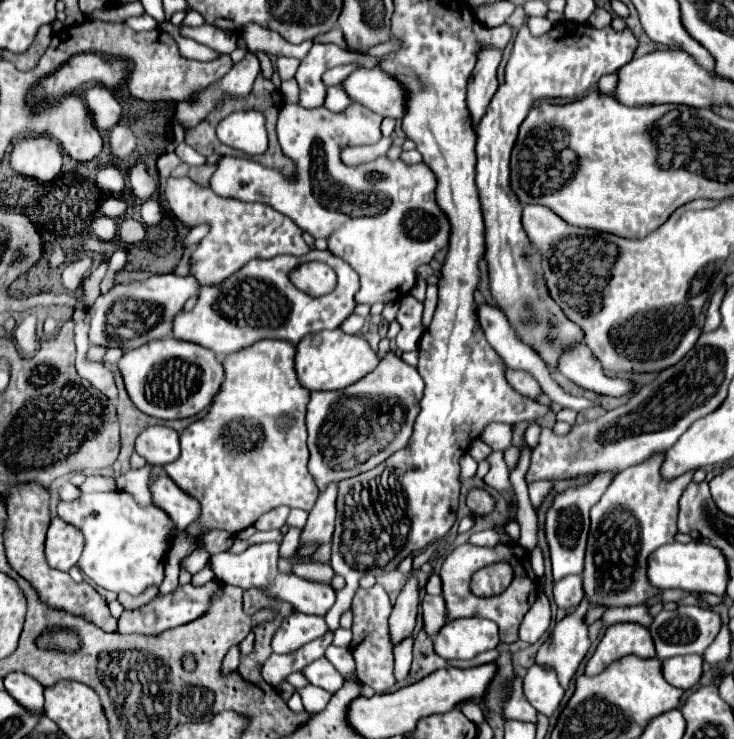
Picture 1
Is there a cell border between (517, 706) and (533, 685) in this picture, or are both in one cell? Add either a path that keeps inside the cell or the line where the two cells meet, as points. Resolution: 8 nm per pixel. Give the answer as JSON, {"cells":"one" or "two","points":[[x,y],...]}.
{"cells":"two","points":[[523,678],[523,689],[525,699],[527,699],[527,703],[530,703],[537,711]]}

